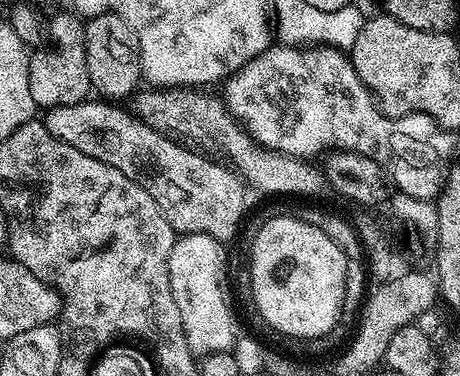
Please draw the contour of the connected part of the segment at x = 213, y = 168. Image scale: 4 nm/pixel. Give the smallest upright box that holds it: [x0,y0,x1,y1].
[42,99,246,243]

